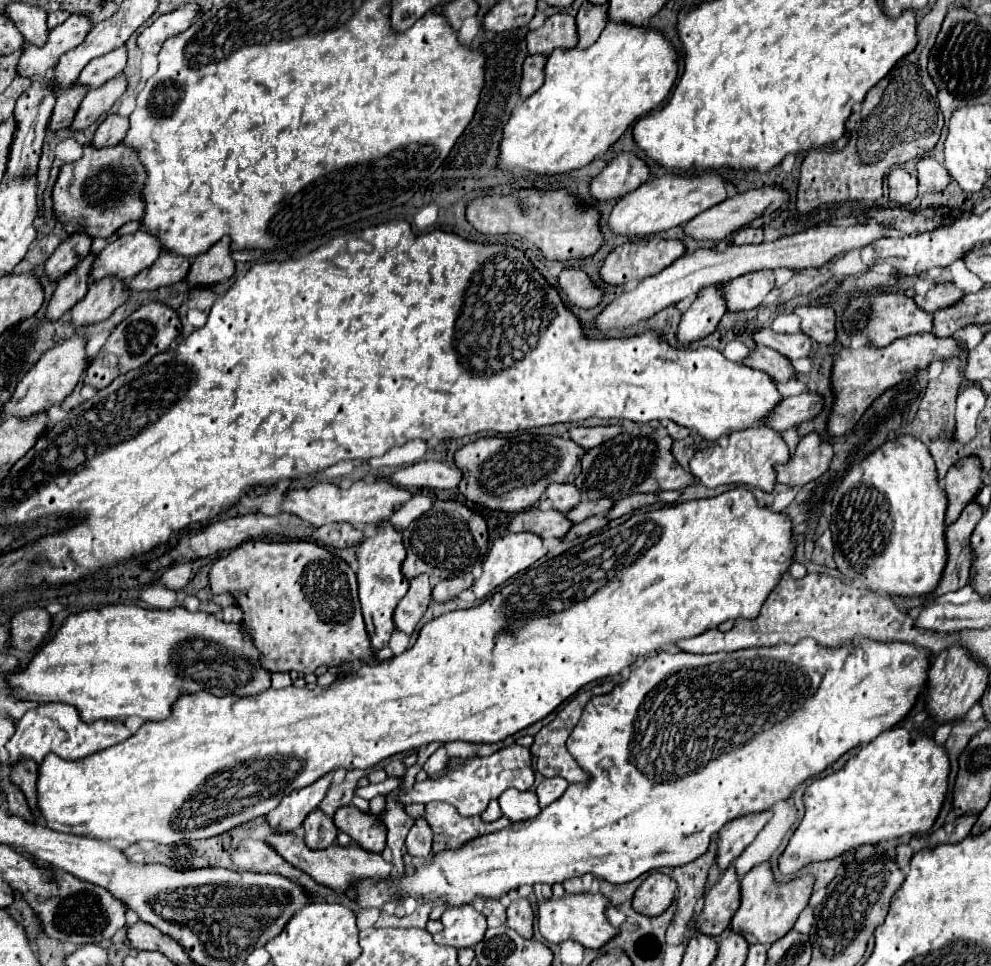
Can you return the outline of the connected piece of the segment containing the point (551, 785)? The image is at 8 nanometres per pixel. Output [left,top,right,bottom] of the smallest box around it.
[536,777,568,809]

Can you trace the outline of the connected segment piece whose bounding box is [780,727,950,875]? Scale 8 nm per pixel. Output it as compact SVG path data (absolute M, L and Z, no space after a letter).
M894 727L884 731L850 757L840 771L806 789L806 815L780 857L780 873L796 873L806 863L838 857L864 843L930 831L948 793L950 773L946 771L950 771L946 749L920 729Z

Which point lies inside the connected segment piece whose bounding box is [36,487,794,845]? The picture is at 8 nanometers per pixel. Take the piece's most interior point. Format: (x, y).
(483, 674)

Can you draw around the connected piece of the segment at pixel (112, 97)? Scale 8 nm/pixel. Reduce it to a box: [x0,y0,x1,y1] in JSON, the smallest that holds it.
[72,75,128,131]

